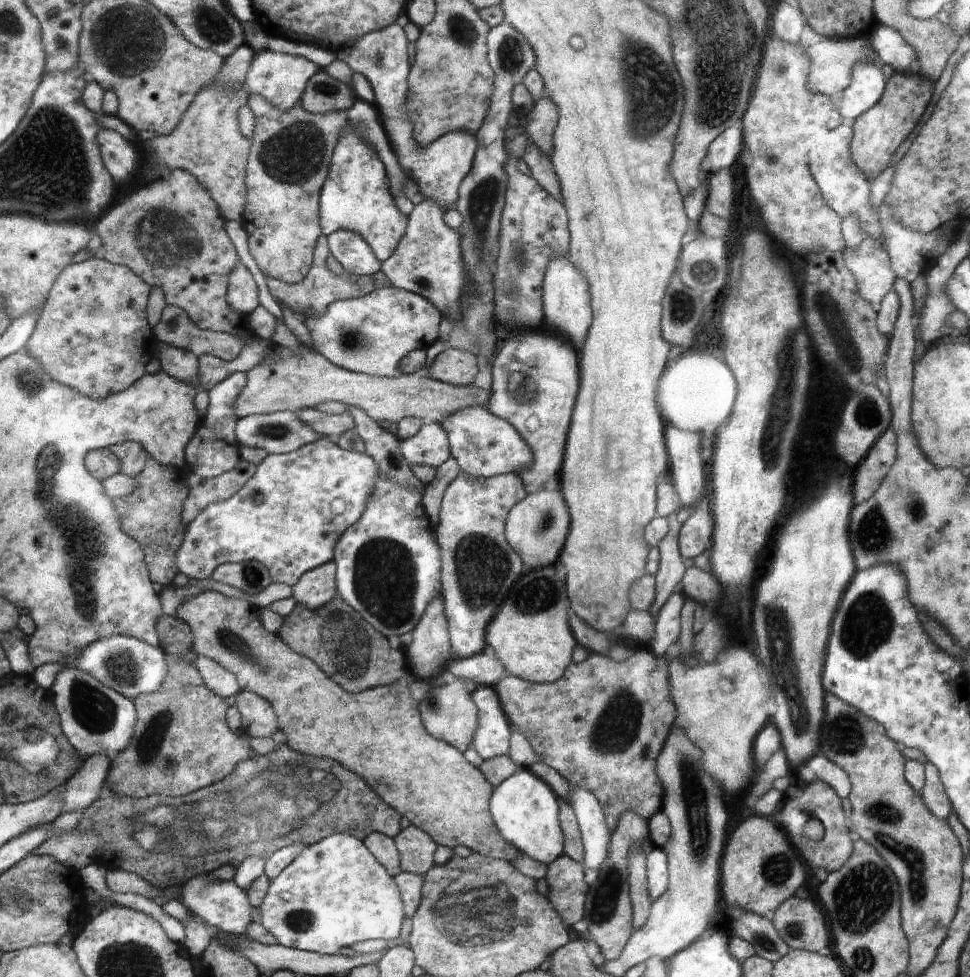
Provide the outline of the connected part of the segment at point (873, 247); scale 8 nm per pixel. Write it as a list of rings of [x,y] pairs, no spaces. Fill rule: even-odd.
[[[864,236],[864,244],[860,246],[862,248],[858,252],[846,248],[844,262],[854,274],[856,292],[870,305],[881,304],[882,298],[892,290],[894,282],[888,254],[870,236]]]

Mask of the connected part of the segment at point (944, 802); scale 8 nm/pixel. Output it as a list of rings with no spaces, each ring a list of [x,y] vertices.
[[[930,763],[924,764],[924,768],[926,768],[925,784],[920,792],[922,802],[924,802],[926,810],[930,814],[934,814],[938,820],[947,820],[950,812],[953,812],[953,808],[946,796],[946,790],[940,782],[938,770],[934,770],[934,766]]]

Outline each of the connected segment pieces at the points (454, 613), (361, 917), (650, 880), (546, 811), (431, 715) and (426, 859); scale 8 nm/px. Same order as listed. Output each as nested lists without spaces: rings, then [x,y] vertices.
[[[461,471],[442,496],[435,530],[442,548],[444,588],[441,598],[445,603],[454,659],[474,656],[486,646],[486,626],[497,616],[498,606],[522,574],[521,556],[505,538],[505,530],[510,510],[528,494],[524,486],[514,474],[474,478]]]
[[[335,833],[304,848],[290,866],[271,880],[268,895],[260,908],[260,925],[276,938],[278,944],[320,955],[337,955],[342,947],[366,940],[394,940],[402,928],[402,902],[396,879],[381,866],[363,842],[353,835]]]
[[[651,846],[646,856],[647,886],[654,902],[669,889],[669,860],[663,849]]]
[[[518,770],[495,789],[489,806],[494,823],[524,855],[546,866],[557,861],[565,852],[565,832],[561,827],[560,798],[552,788],[532,771]]]
[[[452,682],[434,686],[426,694],[428,698],[420,703],[421,720],[425,730],[433,738],[441,739],[464,752],[473,745],[477,723],[477,706],[470,698],[470,694],[464,690],[464,682]]]
[[[409,825],[394,839],[401,856],[401,871],[425,876],[436,858],[437,844],[428,834],[416,826]]]

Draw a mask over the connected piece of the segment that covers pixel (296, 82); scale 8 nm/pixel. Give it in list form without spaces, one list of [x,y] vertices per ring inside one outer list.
[[[266,49],[266,52],[253,52],[254,57],[250,62],[250,70],[244,76],[244,86],[248,94],[258,93],[270,106],[276,106],[280,110],[292,110],[294,106],[300,104],[301,98],[305,94],[308,83],[321,70],[318,64],[314,64],[302,56],[294,54],[276,54]]]

